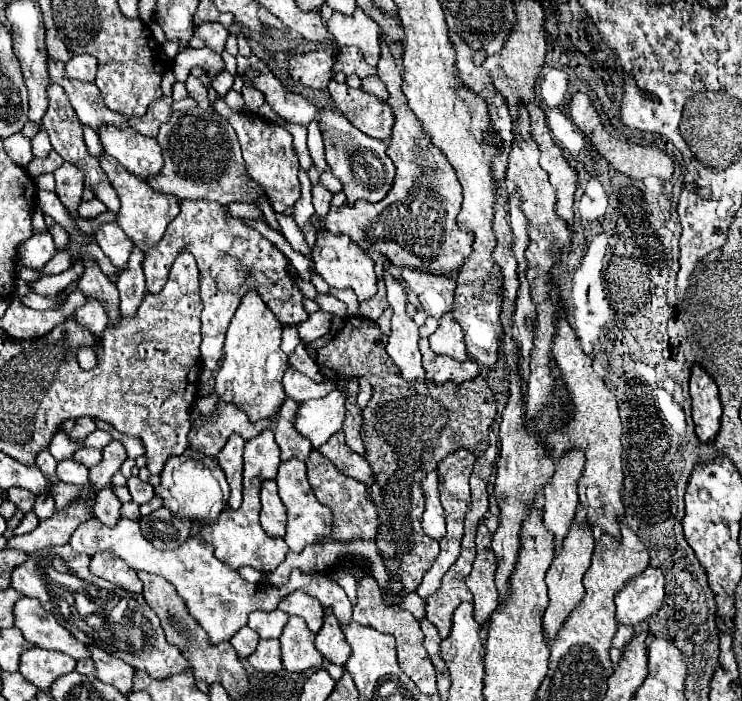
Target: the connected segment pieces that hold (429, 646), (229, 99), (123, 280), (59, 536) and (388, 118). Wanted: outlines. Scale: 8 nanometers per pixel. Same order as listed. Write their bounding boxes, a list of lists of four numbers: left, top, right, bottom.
[[418,617,447,673],[224,89,248,111],[116,245,146,315],[8,501,90,555],[328,77,394,143]]

